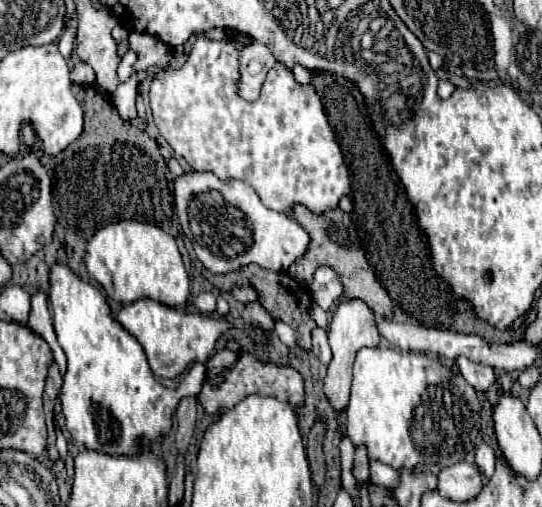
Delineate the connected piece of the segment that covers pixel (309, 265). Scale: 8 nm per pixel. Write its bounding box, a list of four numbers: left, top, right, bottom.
[287,204,393,318]

